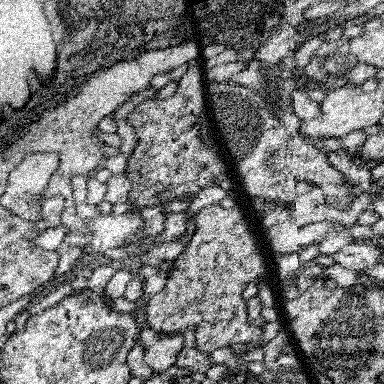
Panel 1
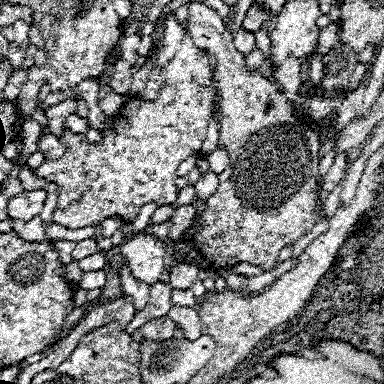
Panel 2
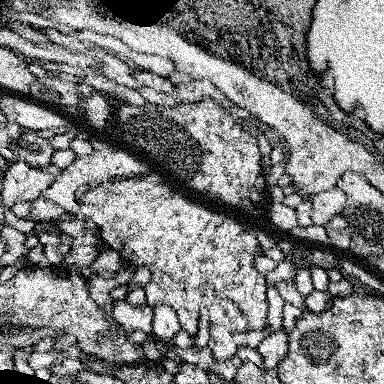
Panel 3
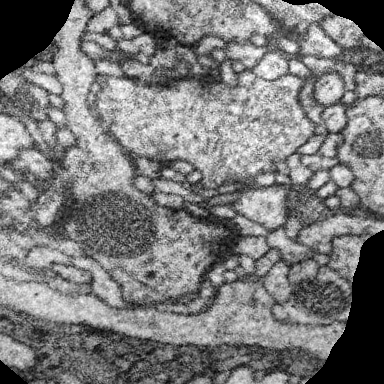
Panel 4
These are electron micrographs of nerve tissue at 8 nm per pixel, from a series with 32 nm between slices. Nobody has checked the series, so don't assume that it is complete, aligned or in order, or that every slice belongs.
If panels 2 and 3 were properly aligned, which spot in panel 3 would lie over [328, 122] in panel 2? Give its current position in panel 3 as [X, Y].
[106, 95]

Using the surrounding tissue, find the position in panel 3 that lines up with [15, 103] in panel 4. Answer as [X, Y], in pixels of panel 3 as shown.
[25, 141]

